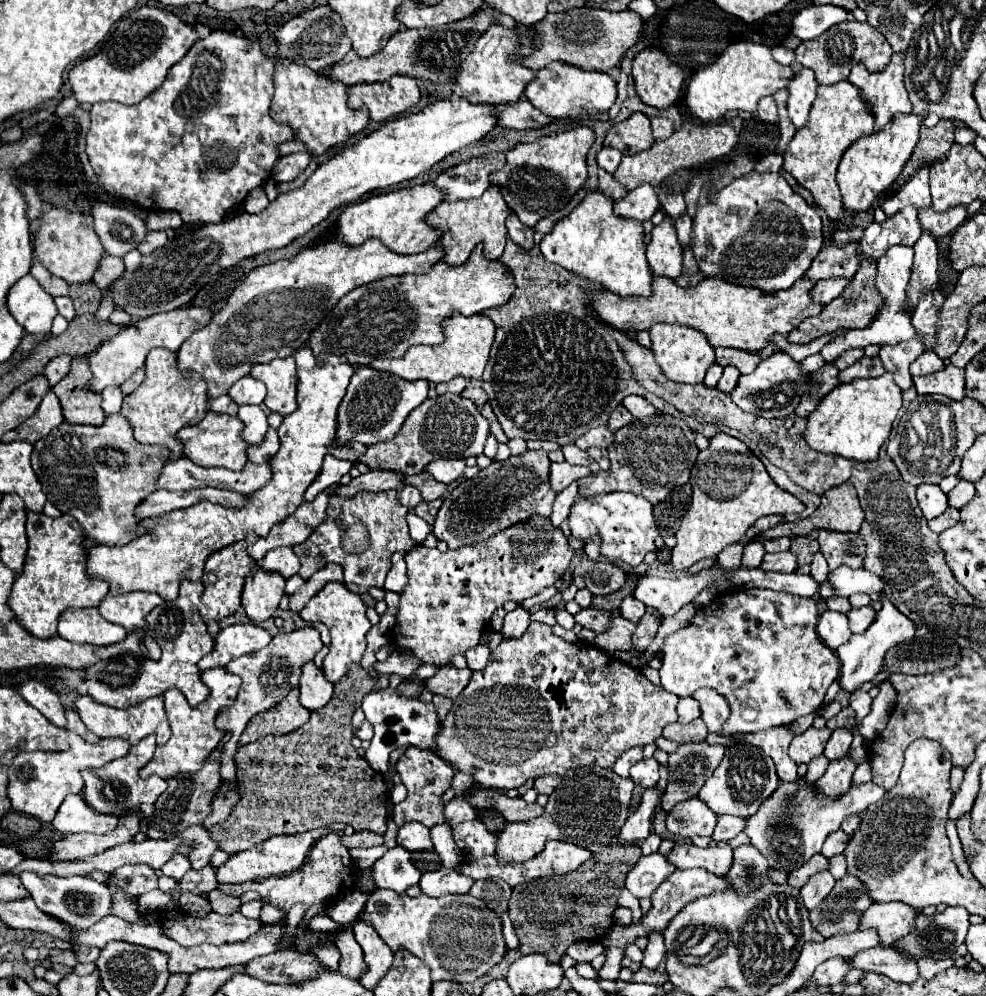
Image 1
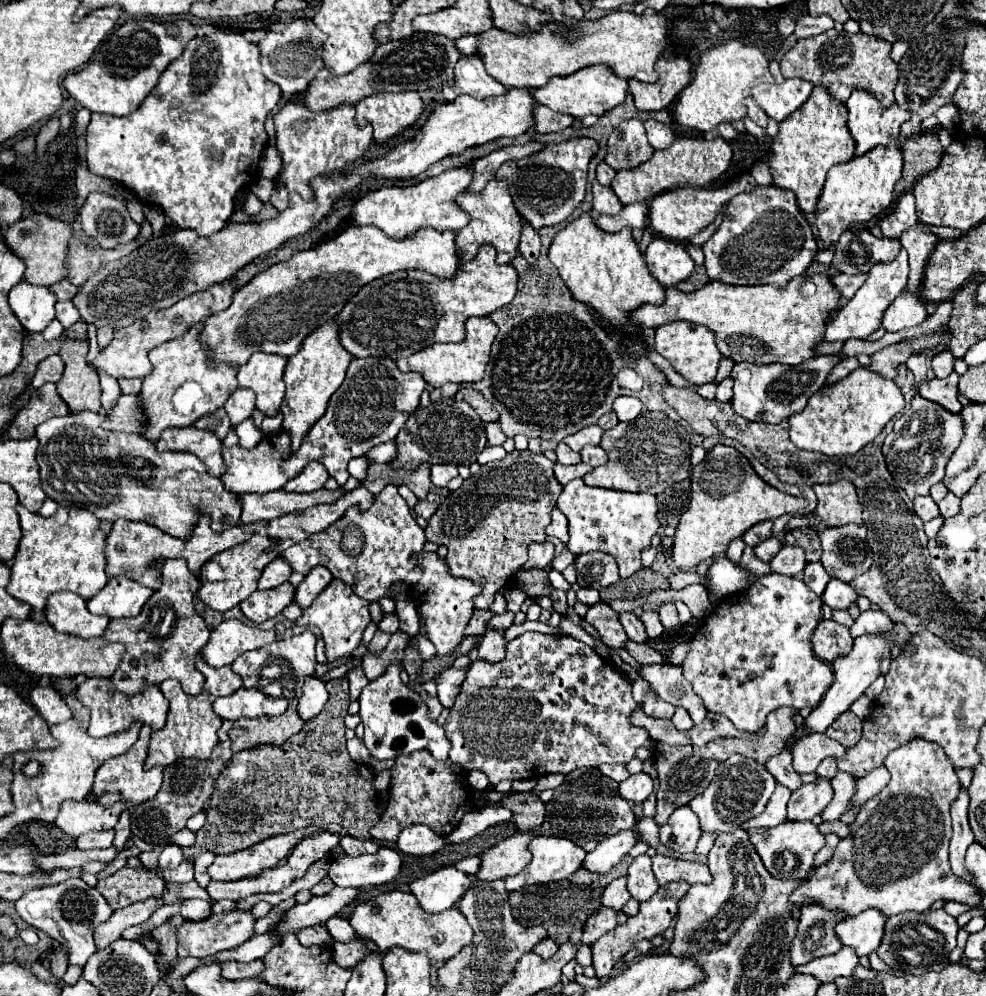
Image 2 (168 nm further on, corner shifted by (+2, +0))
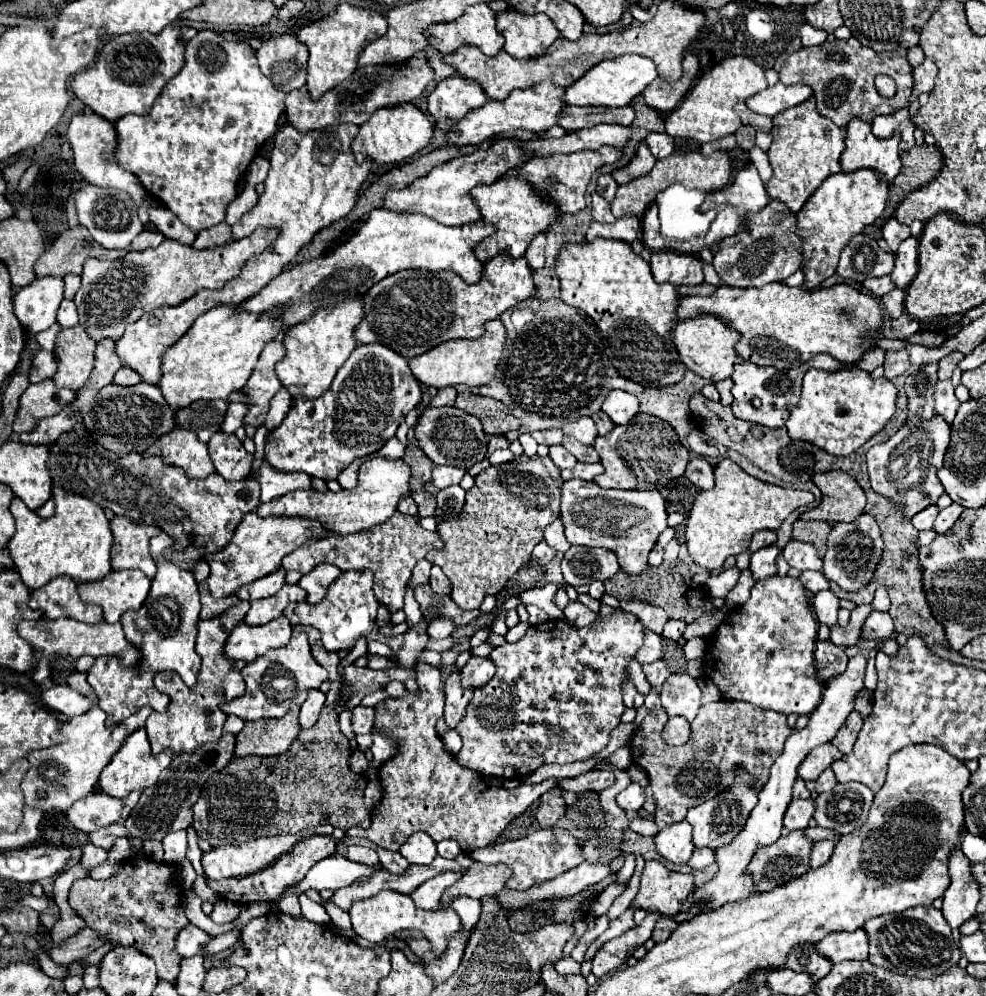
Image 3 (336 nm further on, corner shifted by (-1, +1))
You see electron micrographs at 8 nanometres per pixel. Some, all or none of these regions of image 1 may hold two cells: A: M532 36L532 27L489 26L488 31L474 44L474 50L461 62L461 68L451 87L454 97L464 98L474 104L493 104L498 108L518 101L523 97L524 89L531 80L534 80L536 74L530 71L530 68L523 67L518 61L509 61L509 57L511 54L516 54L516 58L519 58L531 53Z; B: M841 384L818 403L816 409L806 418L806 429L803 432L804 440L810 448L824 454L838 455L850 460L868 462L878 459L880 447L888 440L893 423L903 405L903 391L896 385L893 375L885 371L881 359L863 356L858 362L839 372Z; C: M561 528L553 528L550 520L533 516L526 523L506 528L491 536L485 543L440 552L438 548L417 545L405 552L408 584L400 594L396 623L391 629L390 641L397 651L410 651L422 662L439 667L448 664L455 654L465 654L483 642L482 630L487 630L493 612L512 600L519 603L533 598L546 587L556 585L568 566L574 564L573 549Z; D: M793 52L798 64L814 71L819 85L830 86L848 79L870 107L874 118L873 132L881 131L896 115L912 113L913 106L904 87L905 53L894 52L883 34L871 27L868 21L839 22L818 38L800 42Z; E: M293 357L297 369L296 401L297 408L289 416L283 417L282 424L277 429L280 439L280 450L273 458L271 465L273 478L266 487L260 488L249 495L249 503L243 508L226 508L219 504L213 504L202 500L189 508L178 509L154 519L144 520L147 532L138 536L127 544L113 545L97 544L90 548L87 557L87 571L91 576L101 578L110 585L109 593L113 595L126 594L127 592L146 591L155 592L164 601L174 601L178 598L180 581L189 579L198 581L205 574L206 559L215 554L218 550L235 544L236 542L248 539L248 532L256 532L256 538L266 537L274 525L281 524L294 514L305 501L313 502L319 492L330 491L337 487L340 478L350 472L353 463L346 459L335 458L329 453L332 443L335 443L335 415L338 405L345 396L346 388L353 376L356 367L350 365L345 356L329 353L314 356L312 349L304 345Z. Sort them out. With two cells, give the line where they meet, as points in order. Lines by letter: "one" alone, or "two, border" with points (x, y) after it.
A: one
B: two, border (885, 371), (877, 376), (855, 377), (841, 383)
C: one
D: two, border (894, 52), (880, 71), (868, 72), (856, 63), (847, 78)
E: two, border (328, 452), (323, 458), (321, 468), (304, 493), (305, 500)

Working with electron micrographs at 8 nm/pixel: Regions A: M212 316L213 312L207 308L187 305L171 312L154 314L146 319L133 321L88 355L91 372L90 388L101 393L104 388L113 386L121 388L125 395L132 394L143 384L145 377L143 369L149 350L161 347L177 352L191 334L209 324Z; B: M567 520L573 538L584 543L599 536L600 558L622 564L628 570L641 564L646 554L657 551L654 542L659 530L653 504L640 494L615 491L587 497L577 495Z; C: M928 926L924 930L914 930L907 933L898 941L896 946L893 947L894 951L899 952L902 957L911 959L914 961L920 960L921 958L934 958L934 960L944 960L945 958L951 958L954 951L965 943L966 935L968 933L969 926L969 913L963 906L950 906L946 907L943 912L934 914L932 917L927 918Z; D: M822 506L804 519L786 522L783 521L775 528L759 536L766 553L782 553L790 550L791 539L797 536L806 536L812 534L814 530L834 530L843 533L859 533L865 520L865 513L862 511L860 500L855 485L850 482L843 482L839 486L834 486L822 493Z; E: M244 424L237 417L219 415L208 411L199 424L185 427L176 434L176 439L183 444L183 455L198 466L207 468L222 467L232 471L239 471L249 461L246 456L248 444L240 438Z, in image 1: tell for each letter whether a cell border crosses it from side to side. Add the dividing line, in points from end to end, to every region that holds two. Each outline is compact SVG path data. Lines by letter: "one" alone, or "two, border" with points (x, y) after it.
A: two, border (142, 369), (139, 368), (135, 371), (119, 387)
B: one
C: one
D: two, border (790, 539), (787, 536), (781, 536), (762, 541)
E: one

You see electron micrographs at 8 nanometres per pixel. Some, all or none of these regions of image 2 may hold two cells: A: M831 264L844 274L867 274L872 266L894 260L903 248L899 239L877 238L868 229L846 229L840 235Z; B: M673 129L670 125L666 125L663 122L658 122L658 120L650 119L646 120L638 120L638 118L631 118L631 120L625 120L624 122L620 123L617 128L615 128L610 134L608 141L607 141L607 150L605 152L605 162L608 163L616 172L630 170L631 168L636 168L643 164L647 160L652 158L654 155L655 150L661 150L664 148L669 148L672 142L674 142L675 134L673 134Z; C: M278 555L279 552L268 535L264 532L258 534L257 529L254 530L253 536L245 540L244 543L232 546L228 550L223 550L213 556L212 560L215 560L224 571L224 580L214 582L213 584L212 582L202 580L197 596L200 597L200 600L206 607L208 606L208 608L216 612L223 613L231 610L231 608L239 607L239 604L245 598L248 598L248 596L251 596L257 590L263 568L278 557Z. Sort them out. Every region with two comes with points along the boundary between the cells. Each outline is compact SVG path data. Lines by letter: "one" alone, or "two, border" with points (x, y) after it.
A: one
B: two, border (644, 122), (647, 141), (655, 149)
C: one

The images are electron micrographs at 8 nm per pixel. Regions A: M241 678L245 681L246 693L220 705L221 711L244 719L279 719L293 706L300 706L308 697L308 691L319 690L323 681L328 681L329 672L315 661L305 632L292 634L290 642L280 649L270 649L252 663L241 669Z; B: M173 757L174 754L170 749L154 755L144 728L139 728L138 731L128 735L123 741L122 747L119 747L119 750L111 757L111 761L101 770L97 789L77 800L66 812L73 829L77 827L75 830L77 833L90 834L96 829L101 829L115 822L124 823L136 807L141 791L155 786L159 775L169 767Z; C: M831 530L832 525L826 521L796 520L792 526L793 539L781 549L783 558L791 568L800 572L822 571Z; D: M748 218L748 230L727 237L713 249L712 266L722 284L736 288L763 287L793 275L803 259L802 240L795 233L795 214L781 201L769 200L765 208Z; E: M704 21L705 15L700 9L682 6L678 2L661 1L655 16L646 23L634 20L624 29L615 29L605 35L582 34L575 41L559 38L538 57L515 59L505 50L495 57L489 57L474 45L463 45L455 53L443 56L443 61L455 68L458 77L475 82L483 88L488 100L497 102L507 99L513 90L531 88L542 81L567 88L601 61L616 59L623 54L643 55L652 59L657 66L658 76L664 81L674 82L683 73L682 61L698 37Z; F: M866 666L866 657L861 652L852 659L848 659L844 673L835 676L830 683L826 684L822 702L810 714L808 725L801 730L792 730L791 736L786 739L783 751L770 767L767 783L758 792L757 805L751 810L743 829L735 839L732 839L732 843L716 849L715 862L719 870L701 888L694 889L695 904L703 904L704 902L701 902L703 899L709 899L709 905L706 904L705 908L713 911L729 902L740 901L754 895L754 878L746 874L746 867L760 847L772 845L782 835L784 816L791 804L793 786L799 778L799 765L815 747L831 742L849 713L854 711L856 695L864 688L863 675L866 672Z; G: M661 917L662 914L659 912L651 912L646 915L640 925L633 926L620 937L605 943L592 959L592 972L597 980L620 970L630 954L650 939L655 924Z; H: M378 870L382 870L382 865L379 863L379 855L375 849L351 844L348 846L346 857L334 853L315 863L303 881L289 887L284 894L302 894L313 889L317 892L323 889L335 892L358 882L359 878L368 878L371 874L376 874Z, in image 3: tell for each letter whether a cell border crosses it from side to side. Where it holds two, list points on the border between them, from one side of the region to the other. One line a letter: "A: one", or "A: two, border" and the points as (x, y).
A: one
B: two, border (97, 789), (102, 789), (111, 796), (118, 798), (125, 796), (135, 789), (140, 792)
C: two, border (793, 539), (807, 542), (822, 558)
D: one
E: one
F: one
G: one
H: two, border (346, 855), (355, 862), (379, 865)

